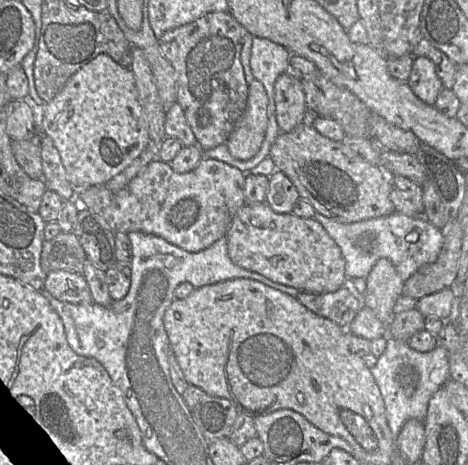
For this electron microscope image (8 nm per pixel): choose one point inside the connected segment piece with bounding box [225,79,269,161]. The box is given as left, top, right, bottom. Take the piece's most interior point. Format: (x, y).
(245, 140)

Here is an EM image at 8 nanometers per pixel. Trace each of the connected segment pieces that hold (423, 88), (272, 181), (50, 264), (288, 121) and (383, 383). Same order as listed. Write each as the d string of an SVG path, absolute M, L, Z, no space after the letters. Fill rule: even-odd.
M425 56L413 57L413 64L407 83L413 93L429 105L435 104L437 95L444 88L435 71L434 63Z
M275 170L269 176L269 191L265 202L274 212L292 213L299 198L297 188L283 172Z
M61 232L43 242L40 264L46 274L55 270L83 274L86 259L77 237L72 232Z
M290 70L278 76L274 84L274 96L280 132L289 132L309 120L301 79Z
M389 336L384 352L370 370L382 395L387 423L394 441L408 419L424 421L429 400L450 379L448 354L442 345L437 344L433 350L428 352L419 352L412 349L408 343L400 342ZM406 368L412 369L418 375L418 382L411 397L405 395L405 389L401 383L402 371Z

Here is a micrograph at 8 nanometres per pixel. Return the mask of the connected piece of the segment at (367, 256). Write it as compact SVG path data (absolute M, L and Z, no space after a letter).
M397 211L387 216L348 224L334 221L317 212L314 218L340 247L348 278L366 279L375 263L380 258L387 258L404 282L423 265L436 261L444 241L441 229L425 217L409 217Z

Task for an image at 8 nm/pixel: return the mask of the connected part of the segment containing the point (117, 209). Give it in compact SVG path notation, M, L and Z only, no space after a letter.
M155 158L126 187L116 193L112 193L106 186L75 190L87 209L102 217L115 233L136 231L153 234L188 252L199 252L226 236L234 216L246 203L244 185L245 173L217 159L202 158L193 170L177 173L170 163Z

